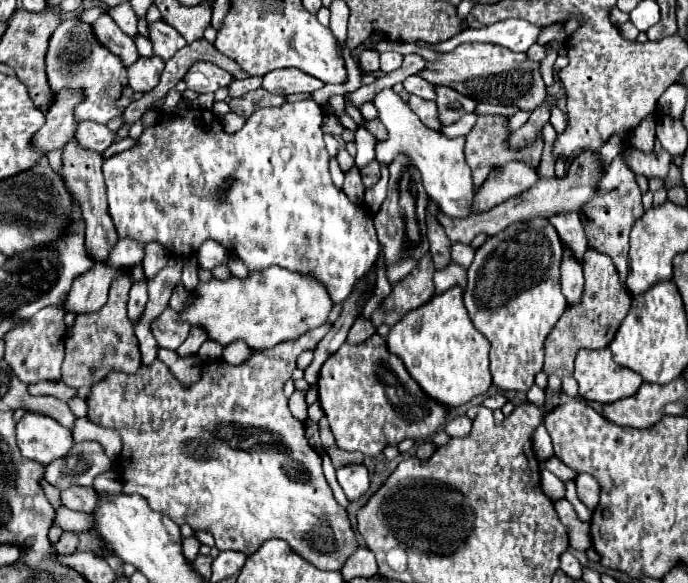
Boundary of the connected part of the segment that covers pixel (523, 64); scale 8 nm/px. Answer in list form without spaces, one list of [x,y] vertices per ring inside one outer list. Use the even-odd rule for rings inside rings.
[[[382,40],[373,46],[372,50],[379,53],[388,51],[399,54],[421,54],[425,58],[425,68],[419,74],[423,80],[431,82],[433,86],[451,86],[461,94],[467,94],[469,98],[475,98],[477,102],[489,102],[489,104],[517,104],[521,110],[533,110],[541,102],[545,102],[545,82],[539,72],[539,62],[531,62],[527,54],[515,54],[503,46],[495,44],[481,44],[481,42],[465,42],[459,44],[453,52],[437,52],[431,48],[423,48],[417,44],[401,44],[401,42],[389,42]]]

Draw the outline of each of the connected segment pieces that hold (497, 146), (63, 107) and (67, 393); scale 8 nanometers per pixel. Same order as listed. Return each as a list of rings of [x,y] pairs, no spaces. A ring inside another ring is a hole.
[[[479,116],[477,118],[477,124],[473,126],[473,130],[467,134],[467,144],[465,144],[465,158],[467,158],[467,164],[473,172],[473,184],[475,188],[479,188],[487,174],[511,160],[519,160],[519,162],[525,162],[529,164],[531,168],[537,168],[539,162],[541,162],[541,150],[543,150],[543,136],[539,134],[539,138],[535,138],[535,142],[531,142],[529,146],[521,148],[521,150],[513,150],[509,148],[507,140],[509,140],[509,126],[507,126],[507,118],[505,116]]]
[[[63,88],[55,94],[53,104],[47,110],[47,122],[45,126],[39,130],[39,134],[35,134],[35,146],[39,146],[39,150],[43,152],[51,152],[57,148],[63,148],[77,132],[77,122],[73,116],[73,110],[77,104],[81,104],[85,100],[81,90],[71,90],[71,88]]]
[[[61,380],[59,382],[37,382],[37,384],[31,384],[27,390],[33,396],[39,396],[39,394],[43,394],[43,396],[55,396],[55,398],[59,398],[63,402],[69,402],[77,394],[77,388],[67,386]]]

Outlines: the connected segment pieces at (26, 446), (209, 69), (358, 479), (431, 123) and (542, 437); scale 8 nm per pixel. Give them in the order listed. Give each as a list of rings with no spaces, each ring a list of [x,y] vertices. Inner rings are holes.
[[[27,412],[17,422],[17,446],[25,458],[47,466],[71,450],[73,436],[51,416]]]
[[[195,62],[183,80],[189,90],[195,90],[197,94],[205,94],[229,86],[233,76],[211,62]]]
[[[347,464],[337,470],[337,482],[349,500],[357,500],[369,488],[369,472],[365,464]]]
[[[411,96],[407,104],[409,104],[409,108],[419,116],[419,120],[421,120],[427,128],[431,128],[431,130],[435,130],[435,132],[441,132],[443,124],[441,124],[441,120],[439,120],[437,104],[435,104],[435,102],[427,102],[427,100],[423,100],[423,98]]]
[[[542,423],[533,434],[533,450],[539,460],[554,456],[552,440]]]

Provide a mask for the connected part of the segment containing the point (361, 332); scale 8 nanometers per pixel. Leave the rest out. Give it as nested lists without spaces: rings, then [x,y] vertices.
[[[360,316],[355,320],[353,328],[349,330],[347,342],[349,342],[349,344],[361,344],[361,342],[365,342],[367,338],[371,338],[375,332],[377,332],[377,328],[373,326],[371,321]]]

